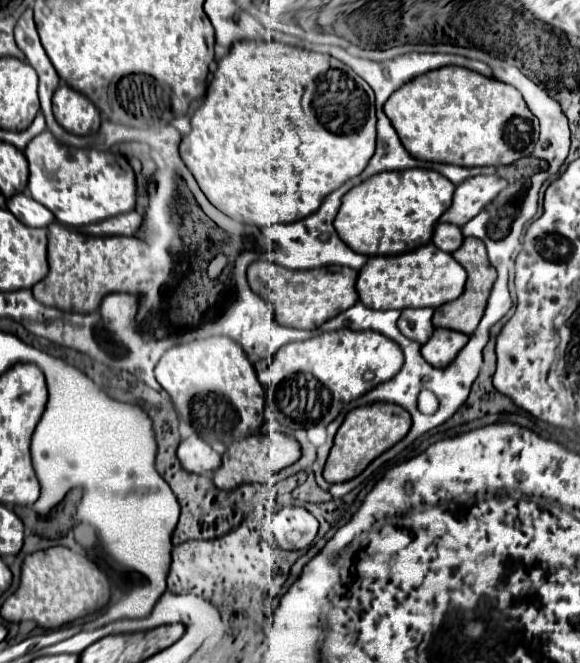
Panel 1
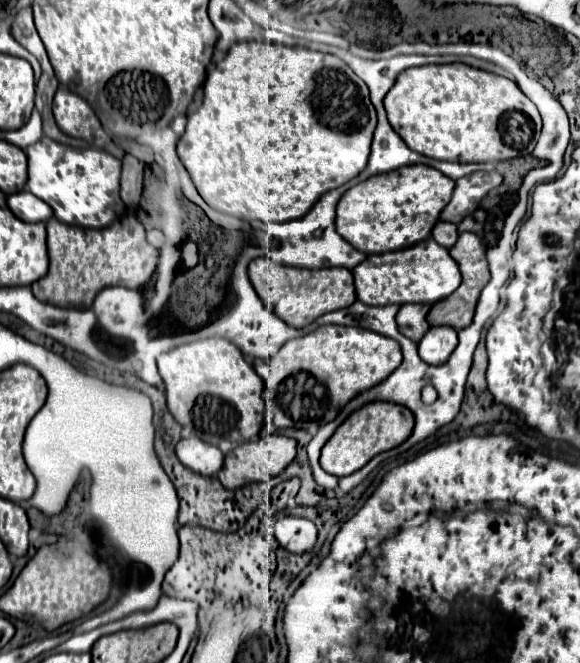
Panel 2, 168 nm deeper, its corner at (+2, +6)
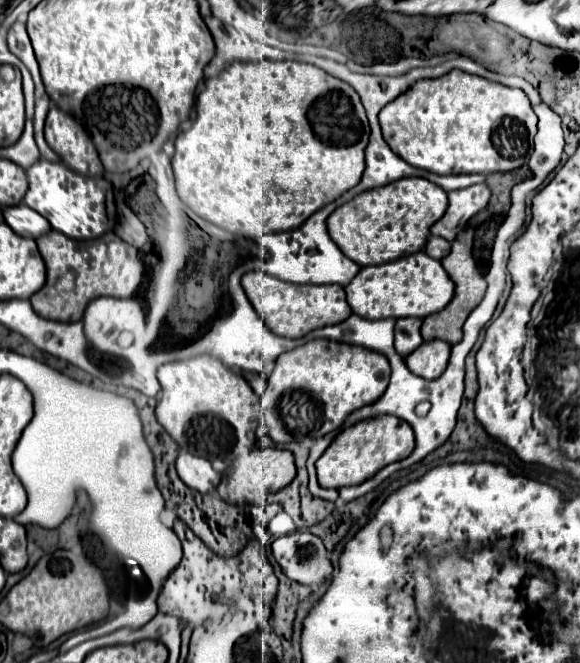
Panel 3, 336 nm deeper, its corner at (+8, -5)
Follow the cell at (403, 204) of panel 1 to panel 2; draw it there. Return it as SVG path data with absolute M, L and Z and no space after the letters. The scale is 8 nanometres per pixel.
M418 164L386 174L376 174L350 188L336 208L336 230L364 254L400 250L426 240L454 190L454 182L442 172Z

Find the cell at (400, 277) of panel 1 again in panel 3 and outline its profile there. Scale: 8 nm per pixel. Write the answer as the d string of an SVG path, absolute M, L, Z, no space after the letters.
M424 251L412 253L408 257L388 261L382 265L362 267L358 275L344 287L352 313L364 319L384 319L384 317L428 317L442 311L452 295L454 283L444 271L438 259L432 259Z

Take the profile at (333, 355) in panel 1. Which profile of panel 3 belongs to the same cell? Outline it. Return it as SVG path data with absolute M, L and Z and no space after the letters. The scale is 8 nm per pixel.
M314 339L282 353L268 377L268 389L260 397L272 441L290 443L306 437L318 439L338 429L352 411L374 403L386 391L388 379L388 359L378 351L358 345Z

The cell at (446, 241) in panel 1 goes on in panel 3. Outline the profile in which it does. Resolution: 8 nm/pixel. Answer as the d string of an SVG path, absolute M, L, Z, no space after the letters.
M430 235L428 241L426 241L424 251L426 251L430 257L434 257L434 259L444 259L444 257L450 253L450 243L448 243L446 239L442 239L442 237Z

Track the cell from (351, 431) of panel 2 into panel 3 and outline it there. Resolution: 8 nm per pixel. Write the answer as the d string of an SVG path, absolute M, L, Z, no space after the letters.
M372 417L360 421L352 427L346 427L332 445L324 451L324 455L316 461L318 483L324 489L340 489L346 485L358 485L372 477L382 467L408 457L414 449L414 433L406 421L398 417Z

